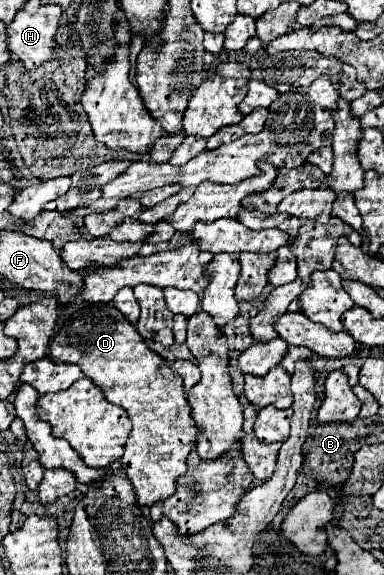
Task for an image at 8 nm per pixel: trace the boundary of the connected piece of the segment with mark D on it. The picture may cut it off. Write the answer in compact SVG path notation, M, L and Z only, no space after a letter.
M73 303L59 325L57 335L49 345L49 359L53 363L79 365L87 379L91 379L113 405L127 411L133 421L131 435L121 459L129 481L133 483L137 503L153 505L175 493L175 481L187 471L187 455L195 447L197 427L191 417L191 407L185 399L181 377L169 363L153 353L137 329L109 305Z

